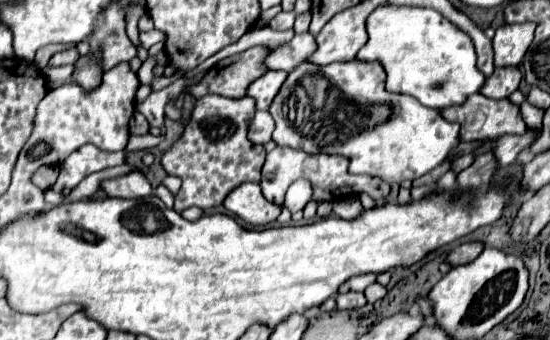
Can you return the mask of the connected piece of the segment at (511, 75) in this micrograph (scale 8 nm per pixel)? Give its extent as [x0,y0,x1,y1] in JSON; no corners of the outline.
[481,68,521,100]

